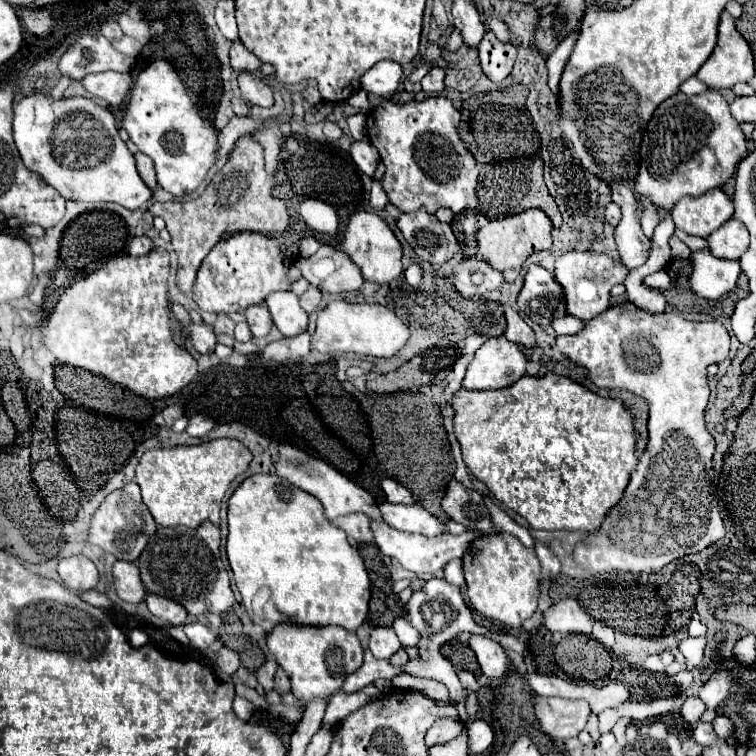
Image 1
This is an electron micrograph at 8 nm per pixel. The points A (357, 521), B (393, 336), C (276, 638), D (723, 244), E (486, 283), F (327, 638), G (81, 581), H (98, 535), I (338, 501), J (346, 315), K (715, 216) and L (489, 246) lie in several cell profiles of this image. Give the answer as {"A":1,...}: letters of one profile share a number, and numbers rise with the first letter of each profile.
{"A":1,"B":2,"C":3,"D":4,"E":5,"F":3,"G":6,"H":7,"I":8,"J":2,"K":9,"L":10}

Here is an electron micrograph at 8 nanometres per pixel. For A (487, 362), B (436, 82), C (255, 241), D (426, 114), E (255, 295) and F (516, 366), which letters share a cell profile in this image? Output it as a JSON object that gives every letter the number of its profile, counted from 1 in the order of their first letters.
{"A":1,"B":2,"C":3,"D":4,"E":3,"F":1}

